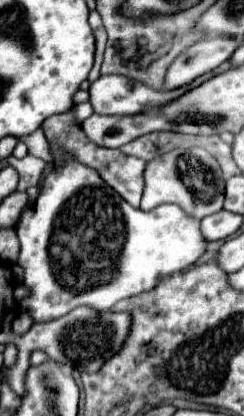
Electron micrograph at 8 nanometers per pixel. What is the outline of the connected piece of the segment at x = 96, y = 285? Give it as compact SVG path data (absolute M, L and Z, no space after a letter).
M67 152L61 166L55 166L43 180L35 206L21 214L21 230L17 224L17 236L21 232L21 252L17 264L23 268L23 284L29 296L19 300L33 322L51 322L69 314L79 306L87 306L99 312L109 310L123 298L137 296L155 288L159 278L179 272L197 262L205 252L205 240L199 230L199 222L189 218L179 206L163 204L149 212L129 206L99 174L97 170L75 160Z

